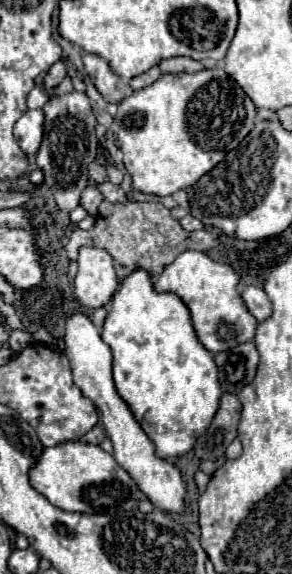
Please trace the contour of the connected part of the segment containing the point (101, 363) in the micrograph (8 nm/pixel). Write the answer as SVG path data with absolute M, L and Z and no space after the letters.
M74 312L70 320L66 322L66 356L70 358L70 366L74 372L76 386L84 392L86 398L90 398L96 408L102 414L102 422L106 428L108 438L114 444L114 458L116 462L132 476L132 480L138 484L138 488L148 496L148 500L164 510L164 512L184 512L184 498L186 498L186 484L182 480L180 470L154 454L154 444L146 436L146 432L140 428L140 424L134 420L128 404L118 396L112 380L112 352L102 342L98 330L90 322L88 316Z

